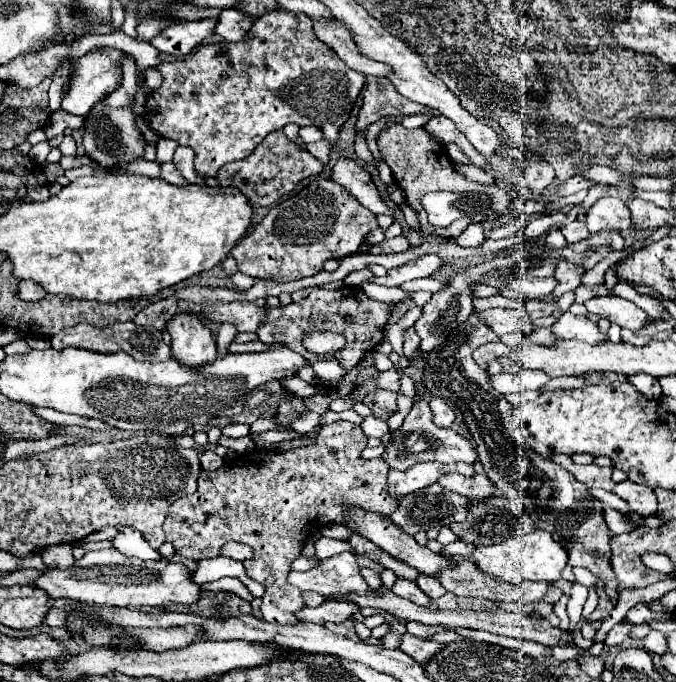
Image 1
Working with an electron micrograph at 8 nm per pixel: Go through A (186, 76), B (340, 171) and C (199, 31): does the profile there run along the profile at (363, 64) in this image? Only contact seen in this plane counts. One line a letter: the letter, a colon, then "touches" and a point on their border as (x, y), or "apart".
A: touches (335, 52)
B: apart
C: apart

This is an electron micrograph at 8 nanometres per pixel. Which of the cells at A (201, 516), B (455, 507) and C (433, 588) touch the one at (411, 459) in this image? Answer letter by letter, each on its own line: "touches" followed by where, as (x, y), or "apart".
A: touches (386, 462)
B: apart
C: apart

